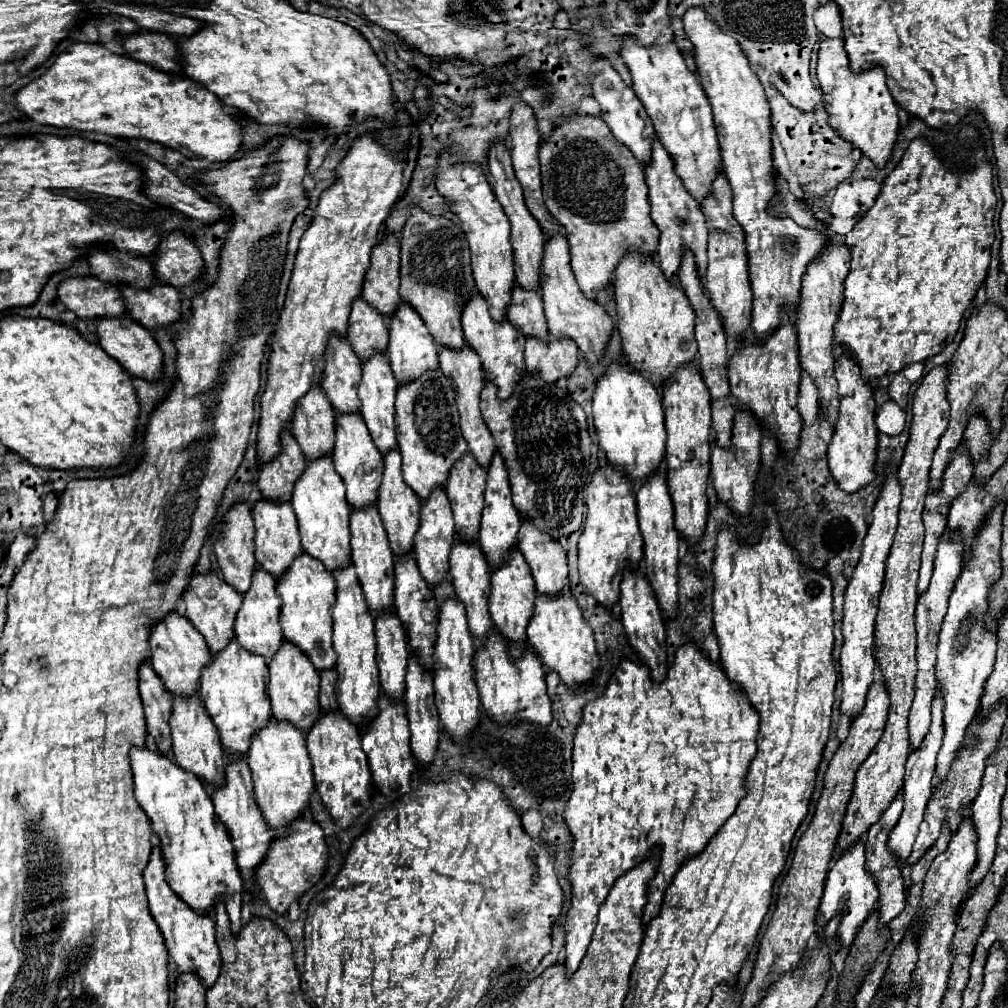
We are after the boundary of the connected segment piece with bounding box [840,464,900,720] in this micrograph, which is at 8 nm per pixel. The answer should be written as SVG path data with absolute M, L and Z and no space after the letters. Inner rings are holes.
M890 464L886 466L886 482L872 512L874 520L868 528L868 536L864 538L860 562L854 568L852 580L848 582L848 588L844 594L844 618L842 618L844 644L840 652L840 678L842 678L844 694L842 694L840 712L846 714L850 720L854 720L862 712L866 704L866 694L874 680L874 668L876 668L874 618L878 612L878 596L882 592L882 582L884 582L884 564L898 528L898 510L900 510L900 484L896 478L896 468Z

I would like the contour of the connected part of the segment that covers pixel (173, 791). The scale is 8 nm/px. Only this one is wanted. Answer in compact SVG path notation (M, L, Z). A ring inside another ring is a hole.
M132 748L130 758L134 772L134 796L146 812L154 834L160 838L166 882L192 910L200 914L210 914L218 902L224 902L232 934L238 934L242 928L242 876L236 868L228 830L216 816L204 784L160 752Z

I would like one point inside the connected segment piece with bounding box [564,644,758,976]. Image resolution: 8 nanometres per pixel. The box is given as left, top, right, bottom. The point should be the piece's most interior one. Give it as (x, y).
(664, 764)

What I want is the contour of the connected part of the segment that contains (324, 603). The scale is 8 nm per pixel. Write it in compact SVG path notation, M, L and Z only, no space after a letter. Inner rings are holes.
M302 554L294 560L290 570L278 580L278 594L282 598L280 624L290 644L298 646L314 664L316 670L332 670L336 664L336 652L332 648L332 606L336 602L336 582L332 574L316 558Z

